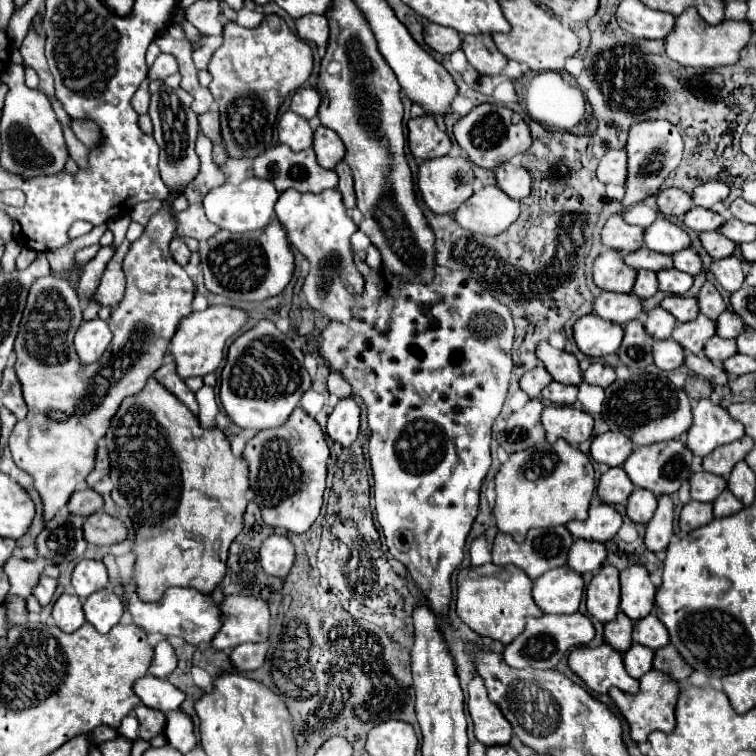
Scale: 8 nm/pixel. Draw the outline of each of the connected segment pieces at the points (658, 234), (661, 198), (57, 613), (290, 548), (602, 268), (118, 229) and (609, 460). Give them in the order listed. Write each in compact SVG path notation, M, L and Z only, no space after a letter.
M658 217L652 225L644 229L644 243L648 249L672 255L676 251L690 247L690 237L686 231L664 217Z
M672 187L672 189L664 189L658 193L656 205L658 205L658 211L664 215L682 217L688 209L692 209L692 197L690 193Z
M60 595L52 607L52 617L56 627L60 627L66 633L74 633L86 621L82 603L76 595Z
M274 533L260 547L260 563L268 575L284 579L294 563L294 545L286 535Z
M604 251L596 257L592 267L592 279L598 289L612 293L632 293L636 269L628 267L618 251Z
M125 215L118 218L112 218L107 222L108 228L113 232L114 235L114 249L116 249L126 238L126 232L131 221L130 216Z
M604 433L596 435L590 445L590 455L596 463L618 467L626 461L626 457L632 453L632 441L624 437L624 433Z

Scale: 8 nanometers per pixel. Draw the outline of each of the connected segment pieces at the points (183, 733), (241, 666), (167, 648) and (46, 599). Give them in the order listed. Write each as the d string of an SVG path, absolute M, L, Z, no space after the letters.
M170 711L166 713L166 731L164 731L168 745L176 747L182 753L188 753L196 745L194 725L184 711Z
M260 641L260 643L244 643L240 647L236 647L230 655L234 667L242 673L248 673L248 671L254 671L258 667L264 665L264 659L266 659L266 653L268 653L268 647L270 647L270 641Z
M160 641L154 649L154 659L152 659L148 673L154 677L160 677L160 679L166 679L174 671L176 663L178 661L176 661L176 653L174 653L172 645L168 641Z
M40 577L36 589L32 591L32 595L38 599L38 603L44 607L52 601L52 595L54 595L54 589L56 589L56 579L48 579L48 577Z

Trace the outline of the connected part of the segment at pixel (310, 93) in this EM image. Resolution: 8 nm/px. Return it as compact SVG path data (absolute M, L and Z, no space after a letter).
M302 87L292 95L292 103L290 109L296 111L298 115L302 115L304 119L312 119L318 113L320 107L320 93L314 87Z

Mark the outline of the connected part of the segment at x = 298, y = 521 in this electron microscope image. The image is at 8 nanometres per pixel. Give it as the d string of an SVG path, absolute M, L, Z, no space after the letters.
M296 407L278 429L258 431L246 443L242 455L250 467L250 489L262 509L262 519L284 531L308 531L320 515L322 493L326 489L326 461L330 457L326 437L316 419Z

